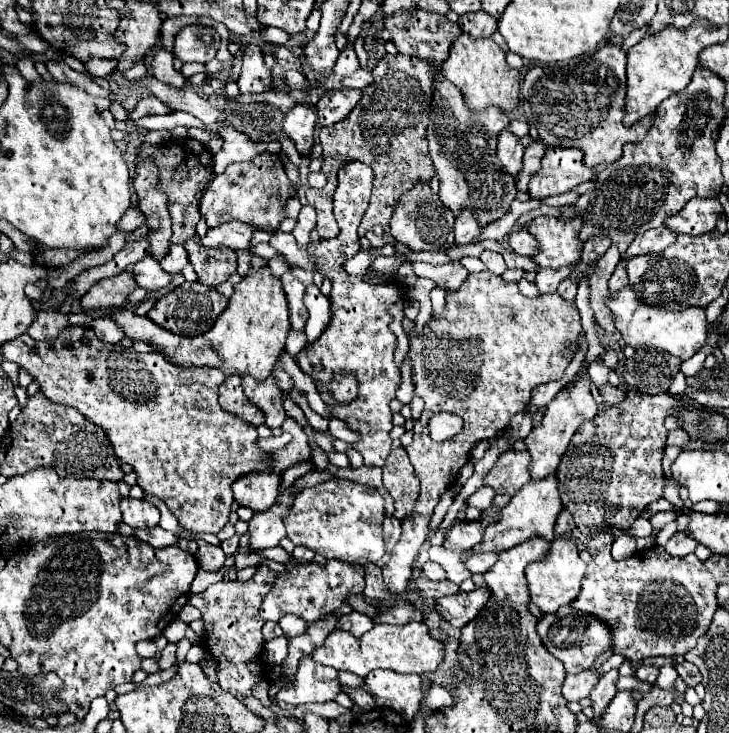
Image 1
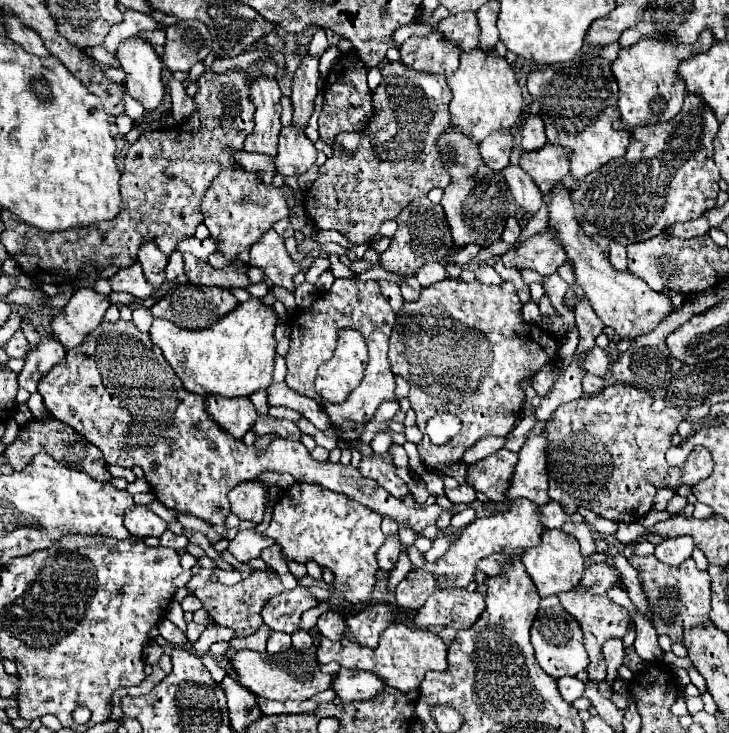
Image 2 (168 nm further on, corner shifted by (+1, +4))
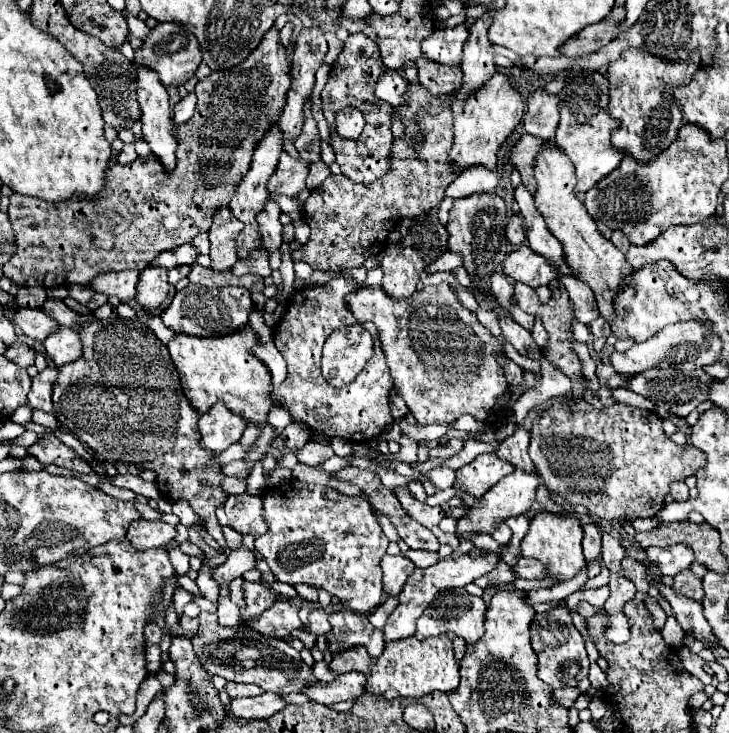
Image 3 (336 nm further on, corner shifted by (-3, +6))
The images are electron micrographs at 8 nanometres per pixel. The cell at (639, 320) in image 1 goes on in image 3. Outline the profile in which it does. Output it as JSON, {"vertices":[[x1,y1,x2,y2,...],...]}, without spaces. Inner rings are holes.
{"vertices":[[546,141,540,155,536,155,534,177,538,183,536,193,534,193,536,209,544,217,552,235,558,241,562,241,570,269,574,273,578,273,578,277,586,285,590,285,590,289,594,291,600,315,608,321,614,319,612,297,618,293,622,281,630,275,632,267,626,263,624,253,620,253,612,241,608,241,600,235,594,219,588,215,584,203,578,201,578,197,574,195,574,187,576,187,574,165,570,163,570,159,566,159,564,151,558,151,558,147,554,147,554,141]]}

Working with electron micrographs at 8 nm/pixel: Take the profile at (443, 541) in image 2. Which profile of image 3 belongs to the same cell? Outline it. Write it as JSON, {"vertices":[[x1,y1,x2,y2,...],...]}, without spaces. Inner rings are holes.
{"vertices":[[406,551,404,553,416,567,430,567,438,561,438,553,430,553,430,551]]}

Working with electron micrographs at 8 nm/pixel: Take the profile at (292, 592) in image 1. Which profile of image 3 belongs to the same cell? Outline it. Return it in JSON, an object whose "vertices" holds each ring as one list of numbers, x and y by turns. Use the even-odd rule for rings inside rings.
{"vertices":[[280,599,278,603,274,603,274,607,258,615,258,619,250,619,250,623,246,625,264,637,286,639,290,631,298,629,302,623,298,619,298,605,294,601]]}

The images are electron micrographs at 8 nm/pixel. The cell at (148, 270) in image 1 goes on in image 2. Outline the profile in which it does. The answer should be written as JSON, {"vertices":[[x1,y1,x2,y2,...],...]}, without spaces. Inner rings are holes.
{"vertices":[[136,261,136,265,120,269,116,275,112,275,110,283,112,283,112,291,126,291,138,299,148,299,148,297,152,297,152,291,154,291,154,285,150,285,150,281,146,281,138,261]]}

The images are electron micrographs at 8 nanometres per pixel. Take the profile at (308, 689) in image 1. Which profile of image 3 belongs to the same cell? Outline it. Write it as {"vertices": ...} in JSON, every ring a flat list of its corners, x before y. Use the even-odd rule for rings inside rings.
{"vertices":[[214,613,200,615,200,629,192,637,192,645,198,659,210,675,222,675,234,683,256,683,264,691,286,695,300,693,304,687,316,681,312,669,300,659,300,653,296,653,296,649,290,643,282,639,262,637,252,631,240,633,240,629,222,627,218,625,218,617]]}

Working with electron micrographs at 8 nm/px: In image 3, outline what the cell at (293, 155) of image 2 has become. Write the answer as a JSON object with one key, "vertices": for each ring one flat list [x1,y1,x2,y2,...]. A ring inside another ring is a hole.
{"vertices":[[286,151,280,155,280,163,276,173,268,179,268,193,270,197,276,195,286,195,286,197,296,197,300,191,306,189,306,177,308,177,308,161,294,161]]}

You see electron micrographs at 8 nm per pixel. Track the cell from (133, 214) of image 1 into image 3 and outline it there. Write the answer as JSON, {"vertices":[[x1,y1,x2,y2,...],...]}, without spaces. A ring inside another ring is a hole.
{"vertices":[[268,29,266,35,262,37,260,45,250,53,250,57,246,61,242,61,240,65,226,69,226,71,214,71,210,73,206,79,196,83,196,113,190,121,178,125,178,151,176,151,176,169,174,173,166,175,160,161,152,155,146,159,136,159,130,165,110,165,106,169,106,187,102,187,102,191,98,193,98,199,70,199,70,203,60,203,58,207,54,207,54,203,46,203,44,199,30,199,26,195,18,195,14,193,10,197,10,207,8,207,8,215,10,215,10,223,14,227,14,235,16,235,16,243,18,243,18,251,12,255,12,259,8,263,4,263,4,277,8,277,12,281,12,285,16,287,42,287,42,289,50,289,50,287,58,287,58,285,88,285,96,275,106,273,106,271,124,271,124,269,136,269,142,271,144,267,148,267,148,263,160,255,162,251,180,247,184,243,190,243,198,233,204,233,210,229,212,225,212,217,220,207,228,207,234,189,238,187,238,183,242,181,242,177,246,175,246,171,250,169,250,155,254,153,254,147,258,143,258,139,262,139,262,135,266,135,266,131,270,131,270,123,278,123,282,107,286,105,286,91,290,89,290,63,286,57,286,47,280,41,280,31,278,29]]}

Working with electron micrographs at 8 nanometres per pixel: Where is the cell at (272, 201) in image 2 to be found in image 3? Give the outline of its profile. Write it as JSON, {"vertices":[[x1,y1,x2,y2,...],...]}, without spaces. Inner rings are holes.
{"vertices":[[228,207,216,211,212,227,208,231,210,237,210,269,228,271,236,261,236,237,240,233,240,221,234,219]]}

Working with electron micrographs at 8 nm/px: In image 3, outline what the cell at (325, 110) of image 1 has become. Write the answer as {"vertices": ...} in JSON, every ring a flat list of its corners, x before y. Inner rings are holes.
{"vertices":[[352,33,346,39,346,45,344,45,342,53,338,55,336,63,332,65,328,83,322,89,324,117,328,119,330,129,332,129,332,147,336,153,336,163,340,165,342,173,356,183,372,183,374,179,382,177,390,169,388,159,390,159,392,141,394,141,392,131,390,131,392,105,378,99,374,93,374,85,384,71,386,71,386,65,382,63,382,59,378,55,378,45,362,33],[366,53,372,53,372,55,366,55],[344,107,354,107,354,109,362,111,362,115,366,119,366,129,362,129,358,141,346,141,336,131,334,115,336,115,336,111,340,111]]}

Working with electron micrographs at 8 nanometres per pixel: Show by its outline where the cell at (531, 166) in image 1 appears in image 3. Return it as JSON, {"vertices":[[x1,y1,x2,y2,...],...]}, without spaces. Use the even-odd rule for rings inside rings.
{"vertices":[[538,89,526,101,526,115,522,119,526,133,544,141,552,139,558,127,558,97]]}

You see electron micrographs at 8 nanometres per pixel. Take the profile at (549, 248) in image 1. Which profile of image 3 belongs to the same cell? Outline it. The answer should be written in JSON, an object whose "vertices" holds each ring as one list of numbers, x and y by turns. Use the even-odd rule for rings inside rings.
{"vertices":[[530,247,514,249,506,257,502,271,512,281,526,283,526,285,530,285,534,289,540,287,540,285,548,285,552,279,558,277,556,269,550,263,546,263,544,257,530,251]]}

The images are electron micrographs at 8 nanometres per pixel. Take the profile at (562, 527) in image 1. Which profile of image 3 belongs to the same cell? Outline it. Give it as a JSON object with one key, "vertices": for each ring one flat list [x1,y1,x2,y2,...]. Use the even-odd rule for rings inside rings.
{"vertices":[[588,523,588,525,583,525,583,532,584,543,582,543,582,547,584,547,584,557,586,557,586,561,594,561,600,555,600,541,602,541,600,529,596,525]]}

